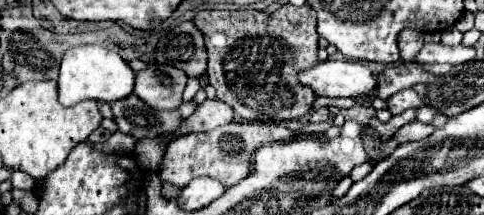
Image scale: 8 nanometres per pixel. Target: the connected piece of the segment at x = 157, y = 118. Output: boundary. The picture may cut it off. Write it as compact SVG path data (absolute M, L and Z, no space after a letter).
M131 94L121 102L111 104L119 132L133 136L135 140L165 136L179 128L183 122L179 110L153 110L141 98Z

